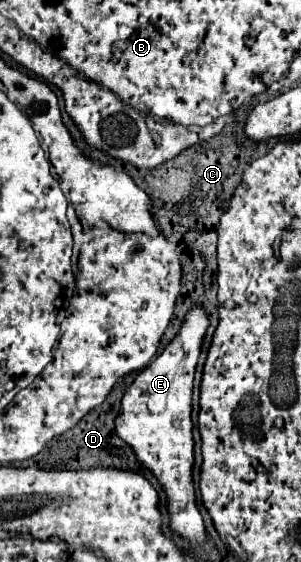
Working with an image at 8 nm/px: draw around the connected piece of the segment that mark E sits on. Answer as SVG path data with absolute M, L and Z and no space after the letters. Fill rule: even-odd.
M194 305L186 313L182 327L174 335L174 339L148 367L144 367L138 373L130 389L124 393L120 415L116 417L116 435L134 449L138 461L156 475L156 479L160 481L162 489L168 495L172 531L176 531L178 535L182 535L192 543L202 543L206 539L192 483L194 441L190 413L192 413L194 371L208 325L210 321L202 305Z

